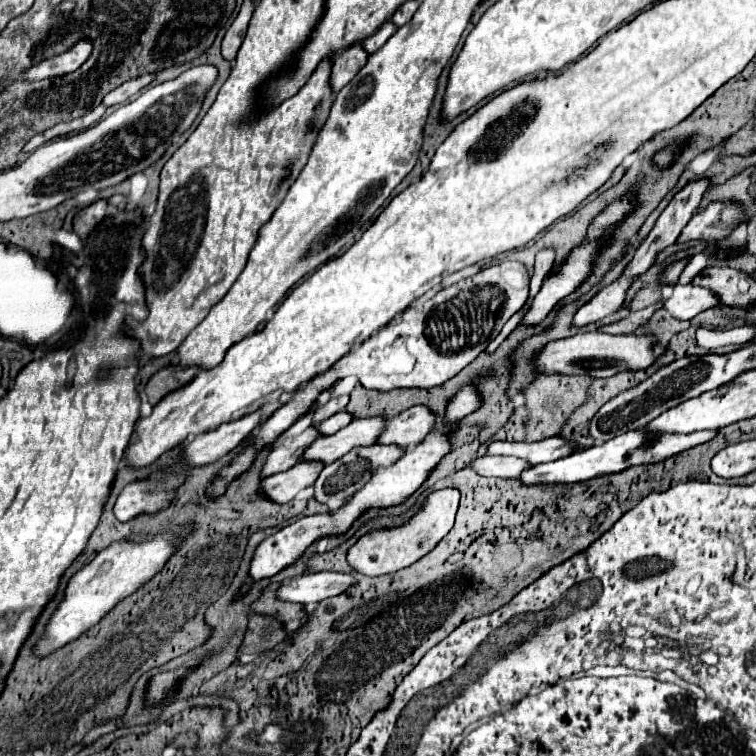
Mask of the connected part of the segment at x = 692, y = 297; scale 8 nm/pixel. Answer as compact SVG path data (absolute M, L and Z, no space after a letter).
M676 283L672 295L664 301L664 309L676 319L692 319L698 313L714 307L714 303L718 303L718 297L712 295L712 291L704 287Z

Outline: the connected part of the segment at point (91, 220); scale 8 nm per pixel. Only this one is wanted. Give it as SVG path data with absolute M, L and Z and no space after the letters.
M98 199L90 205L86 205L84 209L80 209L74 217L74 231L78 233L80 239L84 239L96 223L102 221L102 217L106 215L106 201L104 199Z

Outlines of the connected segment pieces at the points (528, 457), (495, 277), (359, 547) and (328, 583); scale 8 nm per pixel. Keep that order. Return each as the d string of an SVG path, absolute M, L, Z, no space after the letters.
M550 437L550 439L534 441L534 443L528 443L528 441L492 441L486 453L488 455L512 455L512 457L520 457L532 465L538 465L538 463L566 457L572 451L576 451L576 447L570 447L570 443L566 443L566 439Z
M502 261L438 291L434 297L424 301L420 309L404 311L402 319L382 327L376 335L362 343L362 347L354 349L350 355L346 355L346 359L340 359L326 375L318 375L314 383L298 389L288 403L276 409L274 415L260 425L258 433L254 435L254 443L246 447L238 459L234 459L234 467L226 467L226 471L214 479L214 485L208 489L208 493L212 497L220 495L226 489L226 483L230 483L230 475L240 475L246 471L246 467L250 467L250 459L254 457L254 451L258 451L258 443L272 443L274 437L284 433L300 415L304 415L316 401L318 393L328 389L336 379L354 375L366 389L378 391L390 391L396 387L434 387L448 381L472 359L476 359L488 347L488 343L496 339L504 323L524 305L528 297L528 283L530 279L522 263Z
M454 487L436 489L436 491L428 493L426 503L420 505L418 511L404 525L390 527L390 529L386 529L386 527L372 529L370 533L362 535L348 549L346 561L350 563L350 567L354 571L368 575L368 577L380 577L386 573L400 571L402 567L408 567L410 563L414 563L416 559L420 559L422 555L432 551L434 545L438 545L438 541L452 529L454 515L458 509L458 501L460 501L460 491Z
M318 571L318 573L304 573L300 577L290 579L290 583L282 583L276 591L280 601L292 601L300 605L312 605L322 599L340 595L354 583L352 575L332 573L332 571Z

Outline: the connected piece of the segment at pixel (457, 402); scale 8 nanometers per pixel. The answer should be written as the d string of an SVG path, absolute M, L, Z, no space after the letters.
M470 383L470 385L464 385L450 401L448 409L446 409L446 421L448 423L454 423L458 419L462 419L464 415L476 411L480 407L480 397L478 397L478 391L476 391L476 383Z

